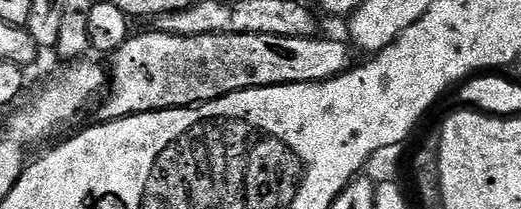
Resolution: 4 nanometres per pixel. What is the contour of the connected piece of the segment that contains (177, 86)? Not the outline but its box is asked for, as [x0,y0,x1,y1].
[98,29,353,121]

